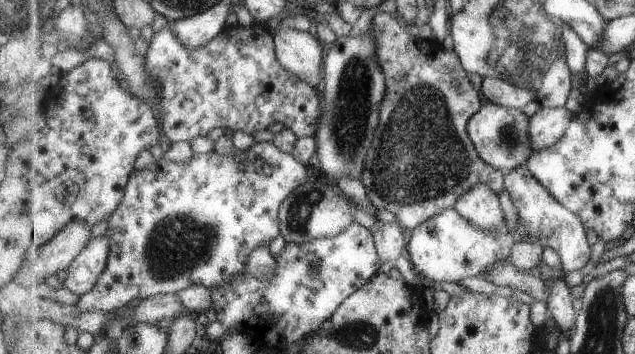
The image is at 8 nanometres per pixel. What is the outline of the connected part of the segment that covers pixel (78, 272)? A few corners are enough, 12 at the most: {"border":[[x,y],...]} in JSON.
{"border":[[108,235],[75,258],[60,284],[65,294],[92,291],[108,265]]}

